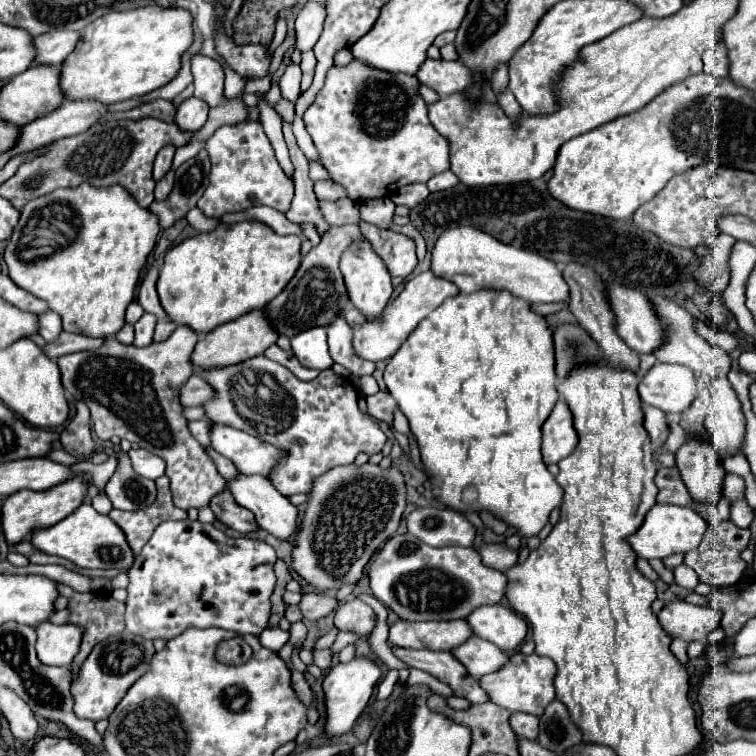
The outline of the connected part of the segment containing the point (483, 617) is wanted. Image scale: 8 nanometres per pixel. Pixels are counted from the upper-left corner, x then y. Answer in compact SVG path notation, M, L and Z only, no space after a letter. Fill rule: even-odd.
M503 604L475 608L465 622L475 636L493 642L503 652L517 650L527 634L525 620Z

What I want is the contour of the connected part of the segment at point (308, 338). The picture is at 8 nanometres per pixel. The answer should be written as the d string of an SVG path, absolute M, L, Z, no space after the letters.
M309 328L307 332L299 332L291 338L291 348L297 360L307 368L325 370L333 366L333 360L327 350L325 328Z

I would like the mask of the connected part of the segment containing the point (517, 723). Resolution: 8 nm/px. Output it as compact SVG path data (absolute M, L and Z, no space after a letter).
M515 712L515 714L511 714L509 724L511 724L511 728L513 728L513 732L517 736L527 738L527 740L535 740L537 738L537 732L539 732L539 718L537 716Z

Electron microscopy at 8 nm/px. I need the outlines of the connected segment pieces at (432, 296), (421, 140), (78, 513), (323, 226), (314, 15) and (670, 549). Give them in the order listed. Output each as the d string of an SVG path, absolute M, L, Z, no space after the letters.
M431 270L411 278L405 284L403 292L391 304L387 304L387 308L383 312L383 318L381 318L381 324L367 320L363 326L353 328L353 348L355 348L355 352L361 358L371 360L371 362L391 358L397 352L397 348L403 344L403 340L419 326L419 322L423 318L427 318L445 298L457 296L457 294L459 294L459 288L453 282L435 276Z
M353 60L345 66L333 66L327 72L325 86L305 110L303 118L323 166L331 174L333 182L341 184L347 194L353 192L349 198L355 202L389 196L401 186L427 182L435 174L449 170L449 144L429 122L427 102L419 94L419 80L415 76L381 72L379 68L369 68L361 60Z
M91 504L79 506L71 516L47 530L33 532L31 544L45 554L63 556L81 568L127 568L133 564L133 552L121 528L113 524L109 516L99 514Z
M283 122L283 136L291 154L291 162L295 166L295 174L293 174L293 182L295 182L295 198L291 208L287 210L287 218L295 224L313 224L319 232L319 236L325 234L325 230L329 230L329 224L325 222L325 218L321 216L319 210L319 202L313 194L313 182L309 180L309 160L305 158L305 154L299 150L295 136L291 132L291 122Z
M307 2L303 10L297 14L295 30L297 30L297 48L299 50L311 50L323 30L325 20L325 6L317 2Z
M655 504L647 512L643 526L633 536L629 536L629 544L639 558L645 558L645 560L667 558L675 552L689 552L697 548L703 540L705 530L707 530L707 522L693 508L673 506L673 504Z

